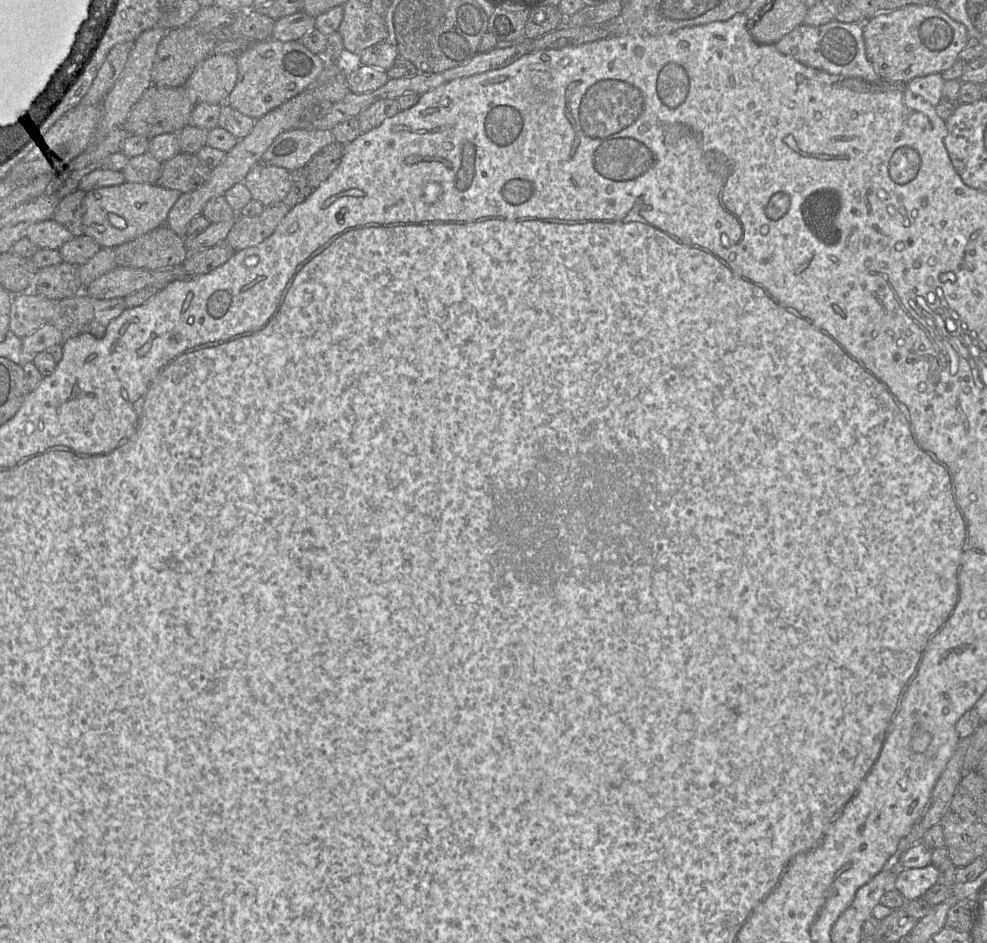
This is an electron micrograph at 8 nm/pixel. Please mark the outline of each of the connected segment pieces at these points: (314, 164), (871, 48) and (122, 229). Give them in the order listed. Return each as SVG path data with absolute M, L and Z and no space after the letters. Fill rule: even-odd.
M333 142L315 154L304 167L310 185L317 188L328 179L339 166L343 155L344 144L339 142Z
M910 4L876 14L863 23L867 59L882 80L906 84L918 76L942 73L959 59L969 34L966 27L936 6Z
M131 183L103 187L84 197L83 235L90 236L101 248L115 248L164 225L181 193L158 183Z

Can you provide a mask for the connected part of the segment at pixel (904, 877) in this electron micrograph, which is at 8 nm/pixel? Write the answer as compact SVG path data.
M933 864L923 868L899 868L894 887L906 901L923 897L926 891L937 883L939 870Z

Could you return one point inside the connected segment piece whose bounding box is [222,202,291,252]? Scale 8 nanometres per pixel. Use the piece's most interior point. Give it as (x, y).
(247, 232)

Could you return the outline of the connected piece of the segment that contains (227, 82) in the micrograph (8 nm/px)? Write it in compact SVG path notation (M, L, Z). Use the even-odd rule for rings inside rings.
M213 53L185 84L193 101L225 104L238 78L237 57Z

